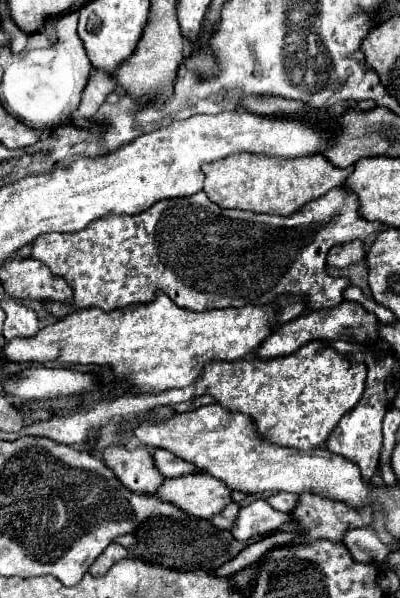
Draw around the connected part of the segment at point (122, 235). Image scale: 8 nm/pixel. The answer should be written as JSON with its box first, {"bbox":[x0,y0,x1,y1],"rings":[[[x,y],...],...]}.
{"bbox":[31,188,381,312],"rings":[[[345,188],[327,192],[291,216],[225,210],[213,204],[201,190],[185,198],[159,200],[135,216],[103,216],[75,234],[43,234],[31,244],[31,256],[47,264],[53,276],[67,280],[67,284],[73,288],[75,308],[97,306],[103,310],[113,310],[129,304],[147,304],[157,296],[157,292],[165,292],[177,306],[195,312],[229,306],[241,308],[249,304],[263,306],[285,294],[307,296],[307,308],[321,310],[341,304],[345,300],[343,290],[351,284],[349,278],[335,278],[327,274],[327,252],[335,244],[365,240],[367,236],[379,232],[381,224],[363,220],[357,210],[357,196]]]}

